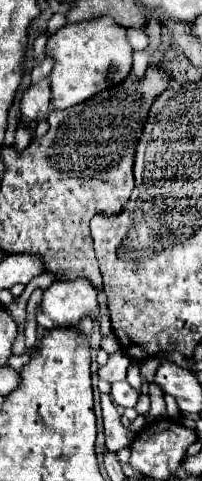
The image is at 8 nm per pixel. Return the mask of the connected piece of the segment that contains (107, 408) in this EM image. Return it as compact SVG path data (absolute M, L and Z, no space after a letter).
M101 394L101 408L103 408L103 424L105 424L105 444L109 452L117 452L123 446L129 446L127 430L119 420L119 412L111 402L109 394Z

